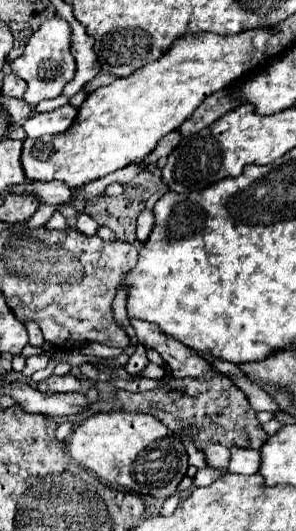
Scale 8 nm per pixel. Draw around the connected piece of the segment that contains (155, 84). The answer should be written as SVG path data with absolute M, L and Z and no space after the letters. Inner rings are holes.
M259 27L231 37L201 33L175 39L173 47L155 63L89 93L79 107L75 123L65 133L25 139L21 163L27 179L59 179L75 189L129 163L143 161L155 149L157 141L179 129L209 95L263 65L269 59L265 49L271 37L271 29Z

